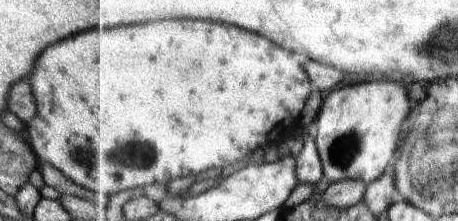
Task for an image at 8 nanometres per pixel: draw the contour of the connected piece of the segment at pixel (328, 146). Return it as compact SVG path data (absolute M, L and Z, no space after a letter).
M399 77L379 78L377 81L359 83L333 91L319 116L320 147L325 177L330 183L343 179L365 181L367 185L384 177L400 150L408 122L411 120L413 101L409 89L397 83Z

